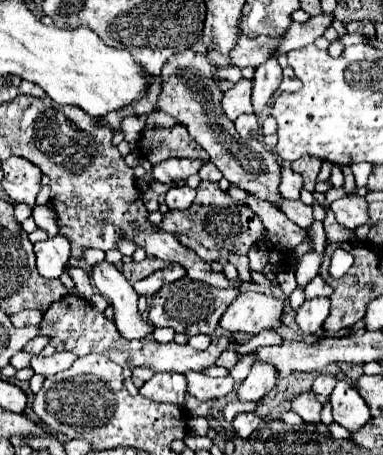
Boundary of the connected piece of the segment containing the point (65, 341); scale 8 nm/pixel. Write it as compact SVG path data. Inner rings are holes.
M65 296L65 298L53 302L49 306L49 310L43 314L43 322L39 326L41 326L41 334L51 336L51 344L55 346L57 352L69 350L75 356L85 356L91 352L109 354L109 358L123 368L149 366L155 372L183 372L183 374L191 372L191 370L203 372L203 370L215 366L215 362L219 360L219 354L223 350L227 350L227 346L233 342L233 336L219 336L219 338L215 336L207 350L197 352L189 344L177 344L177 342L159 344L153 338L153 334L147 334L141 340L127 340L127 338L121 338L119 330L115 328L115 324L111 320L107 320L103 314L95 312L85 298L77 298L77 296Z

